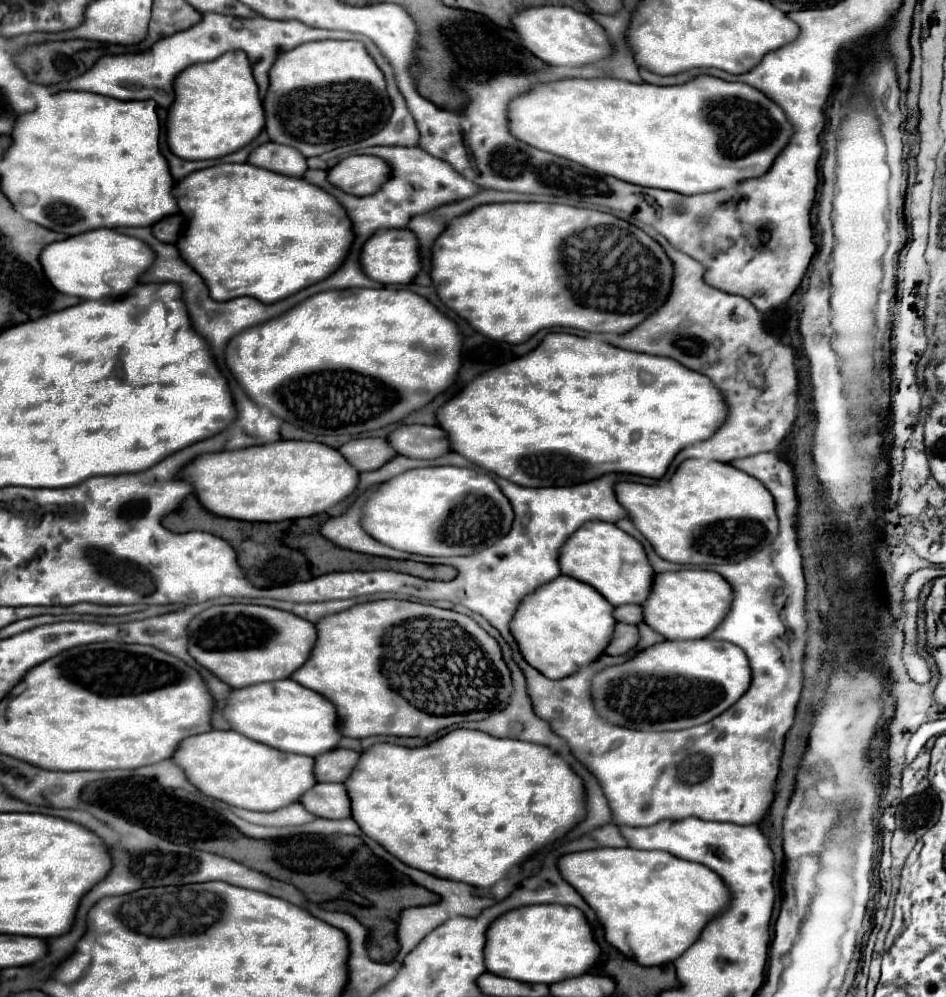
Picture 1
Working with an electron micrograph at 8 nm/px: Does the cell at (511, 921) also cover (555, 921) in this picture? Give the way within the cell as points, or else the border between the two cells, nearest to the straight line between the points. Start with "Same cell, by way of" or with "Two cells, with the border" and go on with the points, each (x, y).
Same cell, by way of (536, 930)

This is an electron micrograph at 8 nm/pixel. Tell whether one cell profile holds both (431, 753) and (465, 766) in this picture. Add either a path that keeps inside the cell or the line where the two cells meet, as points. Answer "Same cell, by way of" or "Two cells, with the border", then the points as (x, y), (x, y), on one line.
Same cell, by way of (455, 760)

